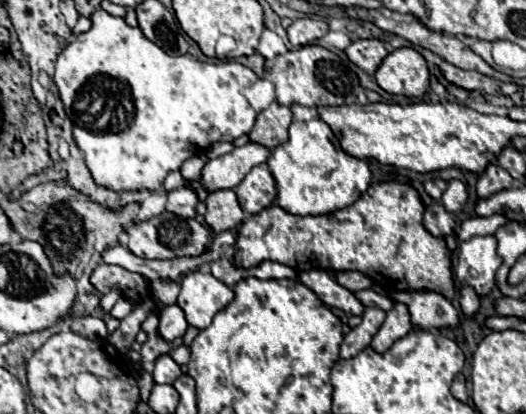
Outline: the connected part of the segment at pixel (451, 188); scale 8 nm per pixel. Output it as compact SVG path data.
M451 180L447 190L443 192L443 206L445 206L445 210L455 214L455 212L463 210L465 202L467 202L467 188L465 188L465 184L461 180Z

